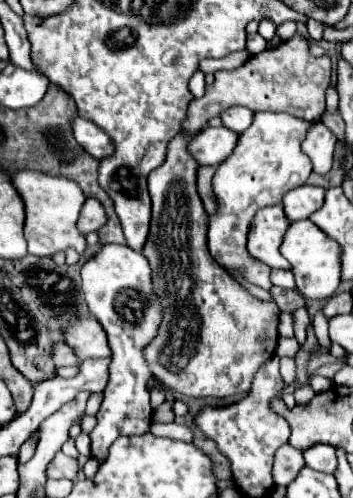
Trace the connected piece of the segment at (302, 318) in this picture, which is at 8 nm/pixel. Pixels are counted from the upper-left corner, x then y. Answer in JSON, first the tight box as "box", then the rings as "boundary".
{"box":[292,307,310,344],"boundary":[[[302,307],[300,311],[292,313],[292,319],[294,319],[294,337],[298,339],[299,344],[303,344],[304,339],[306,339],[306,327],[310,325],[308,311]]]}

